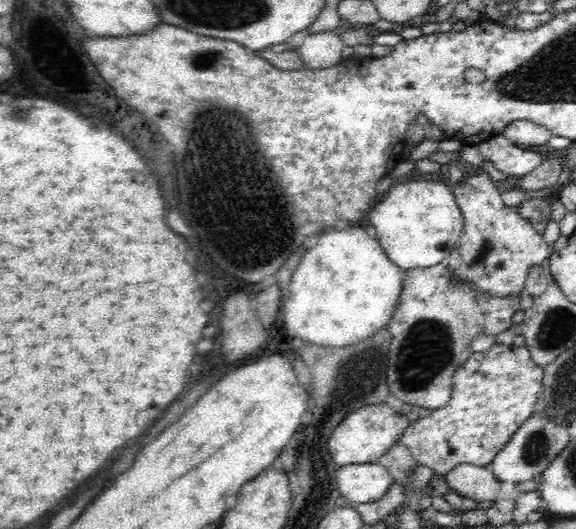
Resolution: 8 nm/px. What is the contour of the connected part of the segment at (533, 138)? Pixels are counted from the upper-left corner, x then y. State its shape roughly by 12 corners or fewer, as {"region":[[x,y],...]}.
{"region":[[517,120],[500,134],[519,148],[545,145],[554,135],[531,120]]}

